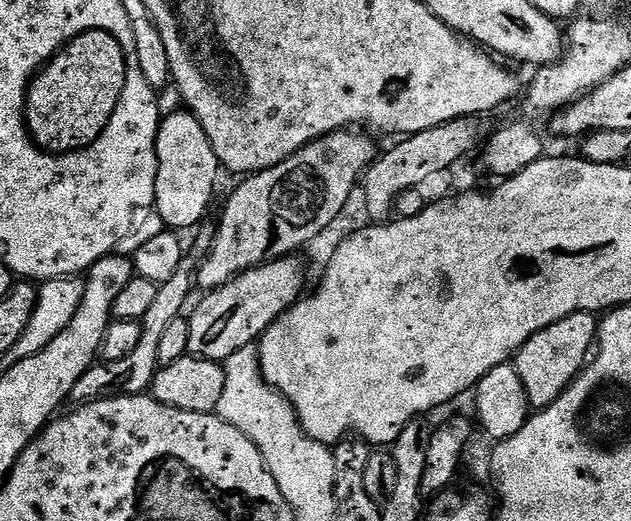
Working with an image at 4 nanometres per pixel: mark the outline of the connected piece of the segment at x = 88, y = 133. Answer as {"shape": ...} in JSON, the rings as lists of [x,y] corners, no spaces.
{"shape":[[[85,31],[70,40],[26,89],[25,122],[34,143],[50,154],[76,152],[94,144],[122,97],[127,72],[124,45],[110,32]]]}

